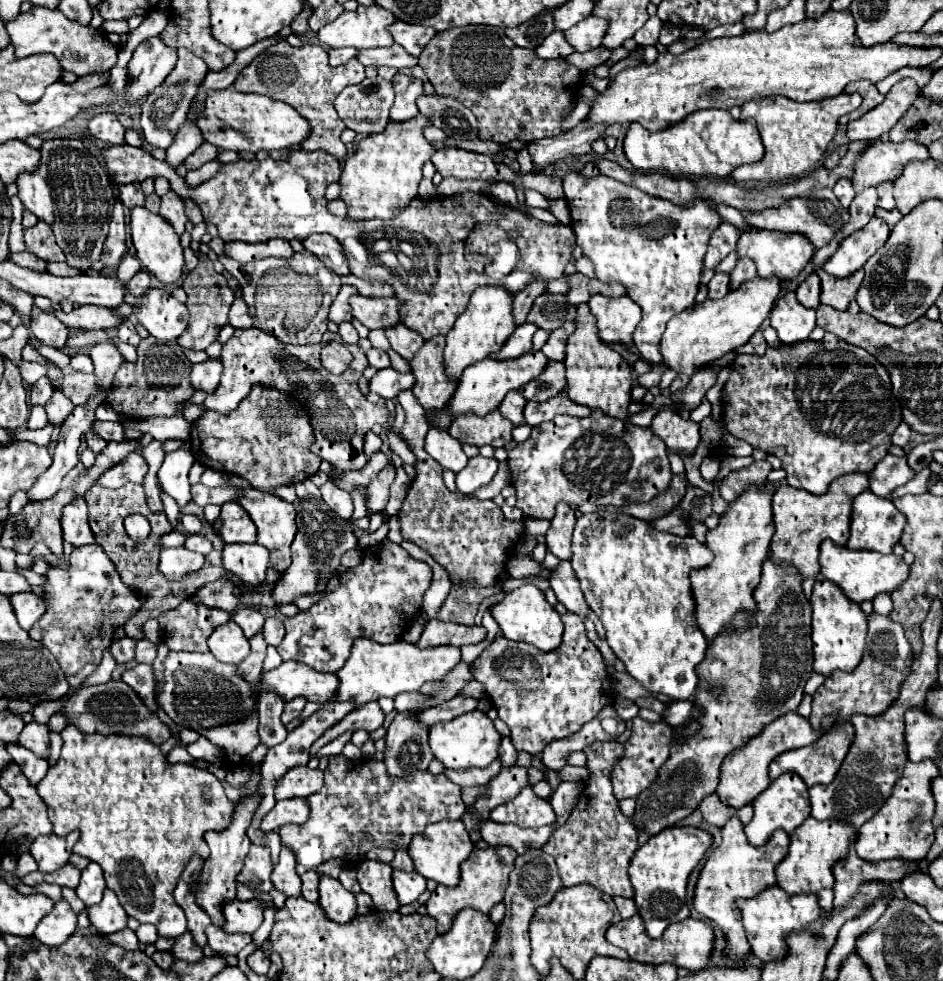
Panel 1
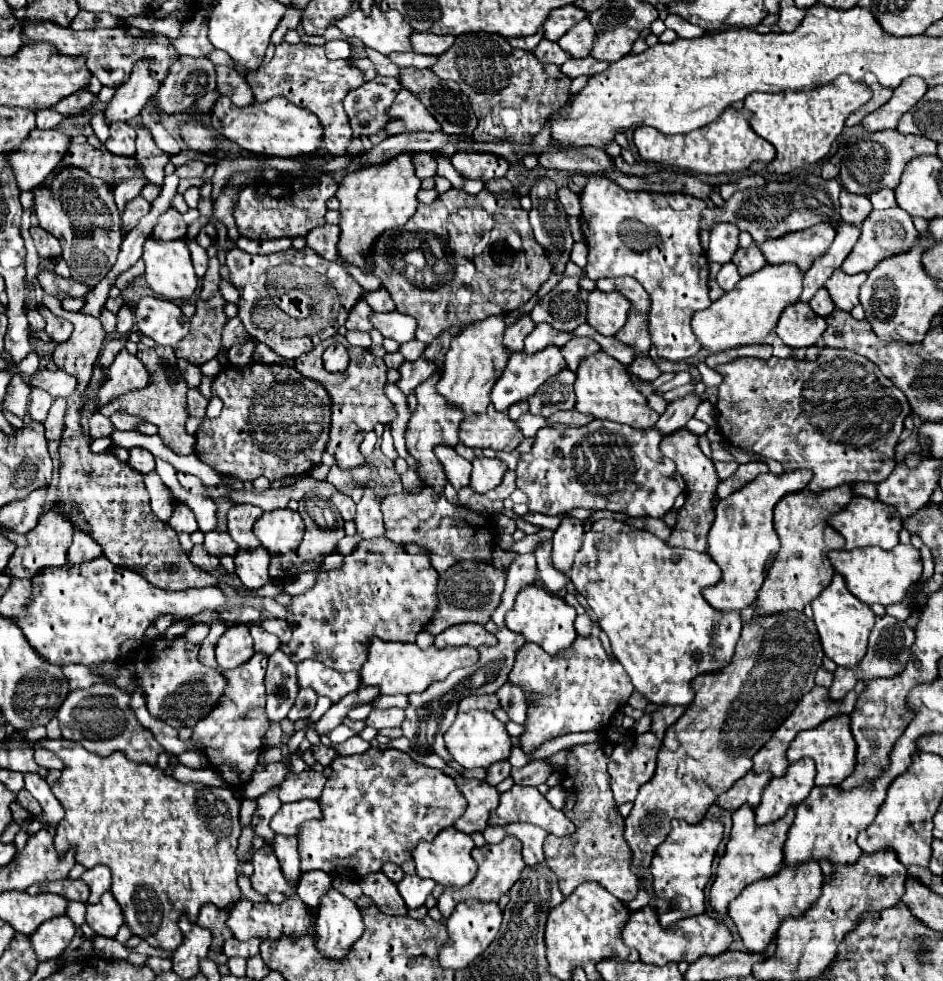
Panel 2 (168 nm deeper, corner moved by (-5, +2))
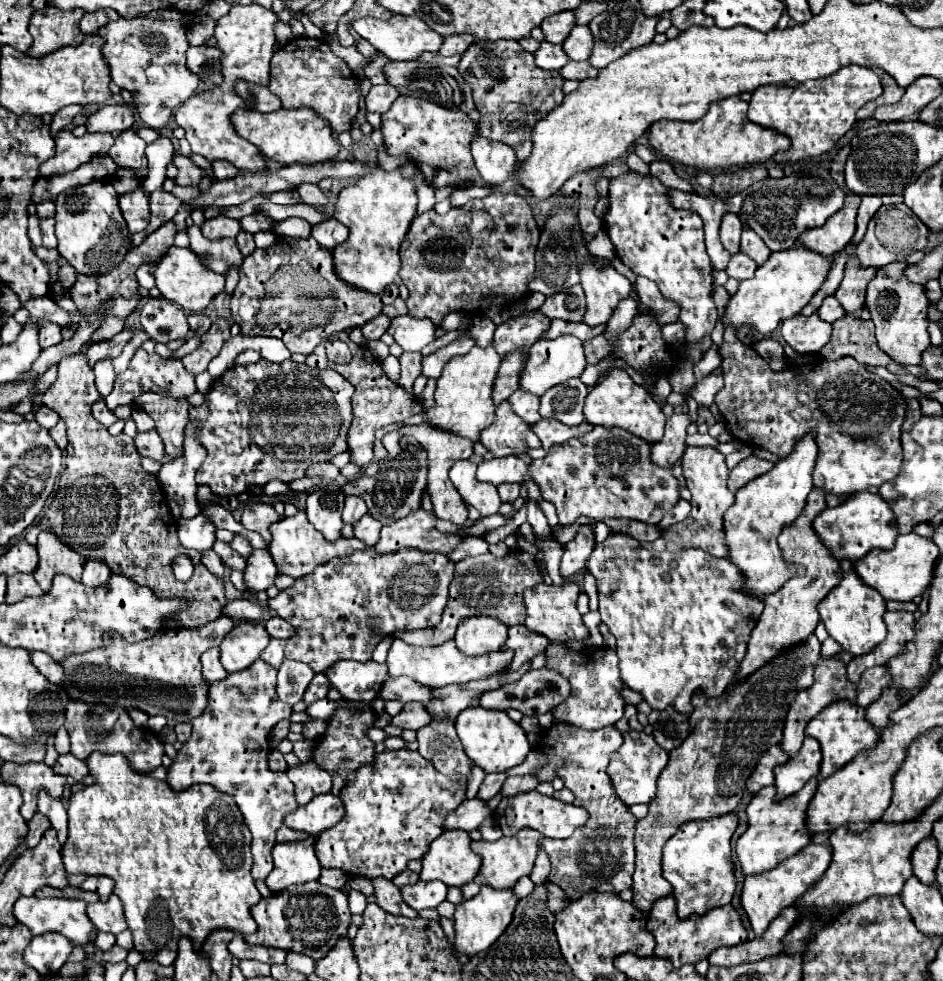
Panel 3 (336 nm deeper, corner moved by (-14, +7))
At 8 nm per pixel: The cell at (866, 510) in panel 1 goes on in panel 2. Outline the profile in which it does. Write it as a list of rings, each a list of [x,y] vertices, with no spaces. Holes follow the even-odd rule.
[[[861,495],[853,497],[853,501],[841,513],[829,517],[829,523],[845,537],[847,551],[851,551],[855,547],[867,547],[867,545],[877,545],[877,547],[889,551],[899,543],[899,531],[903,529],[901,515],[897,513],[897,509],[893,505],[887,505],[879,499],[873,501],[873,499],[867,499]]]

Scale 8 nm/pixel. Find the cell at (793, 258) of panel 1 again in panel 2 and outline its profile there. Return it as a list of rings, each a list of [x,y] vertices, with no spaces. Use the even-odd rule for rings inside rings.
[[[819,223],[805,231],[787,233],[777,239],[765,239],[763,243],[759,243],[759,249],[769,265],[793,263],[805,273],[813,265],[813,261],[829,249],[833,239],[835,227],[829,223]]]

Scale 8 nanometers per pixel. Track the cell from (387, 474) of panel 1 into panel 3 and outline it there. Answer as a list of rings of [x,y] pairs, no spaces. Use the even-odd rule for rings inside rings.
[[[366,514],[362,520],[358,520],[354,524],[354,536],[358,540],[362,540],[366,546],[374,546],[378,542],[380,528],[382,528],[382,524],[378,520],[374,520],[370,514]]]

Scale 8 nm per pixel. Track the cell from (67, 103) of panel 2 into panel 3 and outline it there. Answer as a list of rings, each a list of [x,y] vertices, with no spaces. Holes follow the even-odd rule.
[[[78,106],[62,108],[62,110],[54,116],[54,120],[52,120],[52,124],[50,124],[50,134],[52,134],[52,138],[56,138],[56,134],[58,134],[60,130],[70,128],[72,122],[74,122],[74,118],[76,118],[78,114],[82,114],[82,110],[84,110],[84,108],[78,108]]]

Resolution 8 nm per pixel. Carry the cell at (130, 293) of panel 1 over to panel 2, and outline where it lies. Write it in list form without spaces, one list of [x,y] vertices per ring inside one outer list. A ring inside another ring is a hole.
[[[123,305],[117,313],[117,331],[121,335],[129,333],[133,327],[133,307],[131,305]]]

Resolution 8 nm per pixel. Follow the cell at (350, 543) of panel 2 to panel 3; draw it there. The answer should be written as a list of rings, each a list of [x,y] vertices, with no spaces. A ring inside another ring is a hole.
[[[302,510],[298,514],[294,514],[292,518],[274,522],[270,526],[270,532],[272,532],[270,552],[272,552],[274,564],[280,574],[288,574],[292,578],[302,578],[302,576],[310,574],[320,564],[328,564],[334,558],[346,558],[346,556],[354,554],[356,550],[366,548],[362,542],[358,542],[354,538],[340,538],[336,542],[328,542],[324,536],[320,536],[320,532],[314,530],[314,526],[306,518],[306,512],[302,512]]]

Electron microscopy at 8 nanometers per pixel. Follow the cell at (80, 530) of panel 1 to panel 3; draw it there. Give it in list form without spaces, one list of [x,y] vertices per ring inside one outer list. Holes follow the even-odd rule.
[[[88,560],[84,564],[84,574],[82,574],[82,584],[90,586],[90,588],[98,588],[108,584],[110,580],[110,568],[106,568],[106,564],[102,564],[102,560]]]

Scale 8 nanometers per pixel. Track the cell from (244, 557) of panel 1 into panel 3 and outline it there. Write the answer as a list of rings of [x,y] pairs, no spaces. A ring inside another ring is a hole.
[[[254,550],[246,560],[244,584],[250,594],[268,590],[274,584],[278,570],[274,568],[274,560],[266,550]]]

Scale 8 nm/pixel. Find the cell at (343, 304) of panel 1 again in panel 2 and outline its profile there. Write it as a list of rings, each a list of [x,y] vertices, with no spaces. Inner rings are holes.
[[[359,299],[351,311],[349,311],[349,317],[347,317],[347,323],[345,327],[351,331],[351,329],[357,329],[357,331],[369,331],[373,325],[369,321],[369,313],[371,313],[371,307],[367,305],[365,299]]]

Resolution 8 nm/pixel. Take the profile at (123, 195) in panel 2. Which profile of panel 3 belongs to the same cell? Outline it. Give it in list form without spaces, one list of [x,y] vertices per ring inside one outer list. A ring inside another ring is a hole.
[[[160,136],[158,140],[154,140],[152,144],[146,146],[146,156],[148,156],[148,178],[144,180],[142,188],[146,192],[154,192],[162,188],[162,182],[166,178],[166,166],[170,164],[172,156],[174,156],[174,146],[170,142],[168,136]]]

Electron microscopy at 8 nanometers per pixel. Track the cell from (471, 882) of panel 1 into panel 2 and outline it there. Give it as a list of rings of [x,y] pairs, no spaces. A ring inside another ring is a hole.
[[[505,837],[505,839],[503,839],[501,843],[497,843],[497,845],[485,845],[485,847],[481,847],[481,849],[473,849],[471,853],[475,853],[475,861],[477,861],[477,865],[479,865],[477,875],[475,875],[475,879],[473,879],[469,885],[465,885],[465,887],[447,887],[447,889],[443,891],[443,895],[437,899],[437,909],[441,911],[443,919],[449,919],[451,913],[453,913],[453,909],[455,909],[455,905],[461,903],[461,901],[465,901],[465,899],[499,901],[499,897],[505,895],[505,893],[513,887],[513,883],[517,881],[521,869],[525,867],[525,861],[523,861],[523,857],[521,857],[521,843],[519,843],[519,839],[515,839],[515,837]]]

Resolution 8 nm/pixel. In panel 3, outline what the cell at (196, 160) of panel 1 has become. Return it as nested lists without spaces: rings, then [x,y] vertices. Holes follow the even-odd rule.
[[[176,154],[172,158],[172,164],[178,168],[174,184],[178,184],[178,186],[198,186],[200,178],[202,178],[202,170],[198,166],[194,166],[194,162],[190,158]]]

